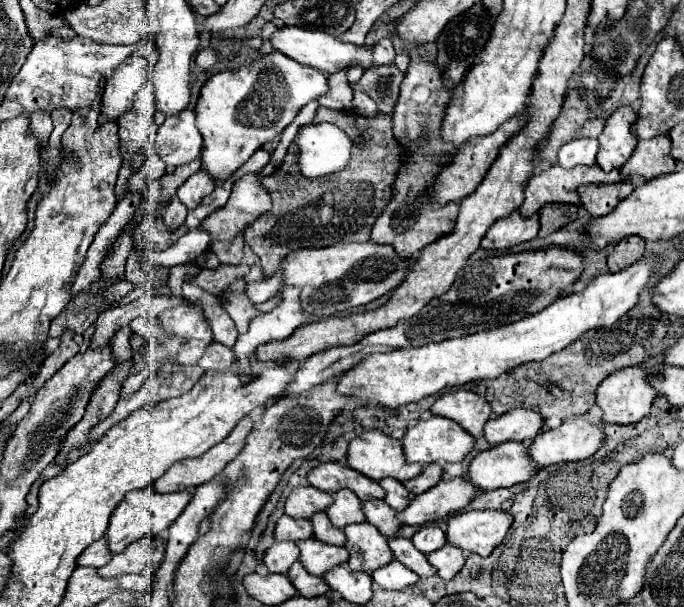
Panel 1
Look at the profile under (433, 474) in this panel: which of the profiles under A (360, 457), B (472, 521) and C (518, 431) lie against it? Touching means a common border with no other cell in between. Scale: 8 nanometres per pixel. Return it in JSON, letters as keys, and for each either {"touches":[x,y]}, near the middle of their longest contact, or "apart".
{"A":{"touches":[415,476]},"B":"apart","C":"apart"}

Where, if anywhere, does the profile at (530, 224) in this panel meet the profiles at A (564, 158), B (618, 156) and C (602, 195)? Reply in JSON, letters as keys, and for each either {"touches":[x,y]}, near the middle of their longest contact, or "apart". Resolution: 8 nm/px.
{"A":"apart","B":"apart","C":"apart"}

